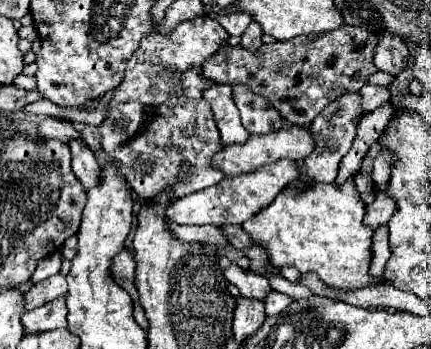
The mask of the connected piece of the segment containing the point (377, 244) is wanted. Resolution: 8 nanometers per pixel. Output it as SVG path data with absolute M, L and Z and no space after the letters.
M386 225L378 227L374 231L374 243L372 243L372 265L370 265L370 273L376 277L376 279L382 279L382 271L384 271L384 265L390 257L390 249L388 249L388 229Z

